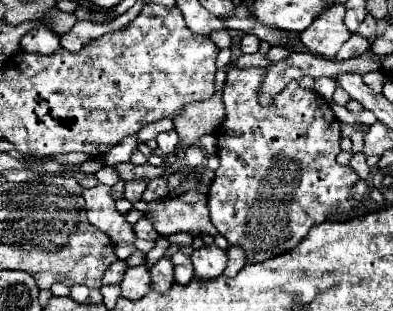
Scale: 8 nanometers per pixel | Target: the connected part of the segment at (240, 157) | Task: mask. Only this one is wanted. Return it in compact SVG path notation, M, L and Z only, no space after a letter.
M231 68L229 70L229 76L227 76L227 82L225 82L225 88L223 88L223 104L225 104L225 120L223 120L223 126L221 130L217 132L217 140L219 140L219 148L217 148L217 154L221 158L221 164L219 168L215 170L215 180L211 182L211 188L209 188L209 218L211 218L211 224L217 228L217 232L221 236L227 238L229 244L239 244L243 246L245 250L245 256L247 256L247 262L263 262L267 258L273 258L273 256L279 256L291 248L295 248L299 244L299 240L309 232L311 226L315 224L321 224L325 220L331 220L331 222L341 222L341 220L349 220L351 214L353 214L353 208L357 208L357 200L351 196L351 188L353 184L359 180L359 176L355 174L355 170L351 166L341 166L337 164L337 154L341 152L339 148L339 140L341 140L341 128L339 128L339 122L329 106L329 102L325 100L323 102L323 96L319 96L315 90L305 90L301 88L297 82L289 82L287 88L275 98L275 102L271 106L261 106L259 100L257 100L257 90L261 86L261 80L265 76L265 68L245 68L245 70L239 70L239 68Z

